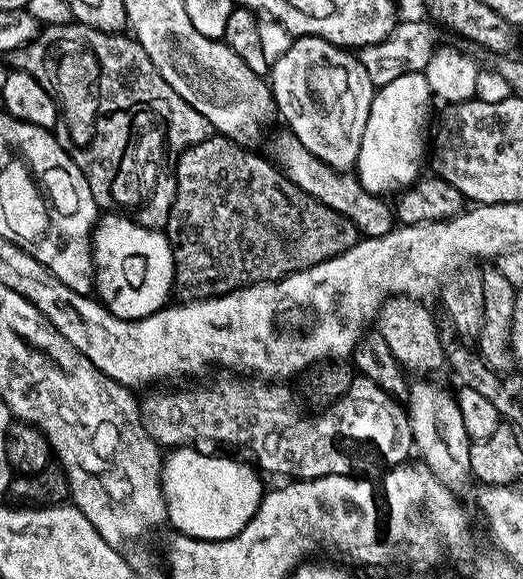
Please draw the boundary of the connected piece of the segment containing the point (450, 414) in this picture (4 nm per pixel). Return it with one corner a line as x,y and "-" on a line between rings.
419,380
408,387
407,413
413,429
413,445
420,461
429,466
431,472
439,481
456,492
461,492
468,482
471,482
471,452
469,433
465,427
465,417
461,411
461,403
452,393
448,394
441,386
436,386
433,380

